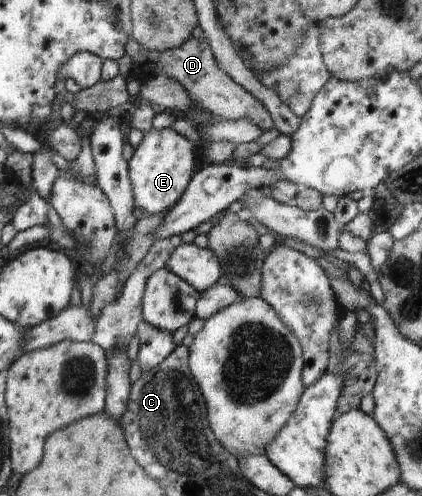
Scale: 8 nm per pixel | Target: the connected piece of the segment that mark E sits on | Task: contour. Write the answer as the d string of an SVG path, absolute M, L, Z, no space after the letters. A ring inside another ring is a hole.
M154 128L149 130L149 133L143 137L143 141L135 147L135 154L128 162L129 179L133 187L133 201L136 207L144 209L148 214L164 214L178 203L195 173L195 150L195 143L179 135L172 128L162 131Z

